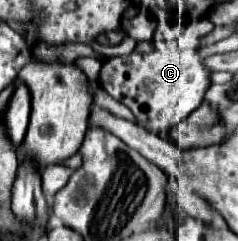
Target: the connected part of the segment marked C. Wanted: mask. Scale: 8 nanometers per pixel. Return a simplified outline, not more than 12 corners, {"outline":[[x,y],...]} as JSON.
{"outline":[[198,44],[104,58],[98,83],[146,130],[204,102]]}

